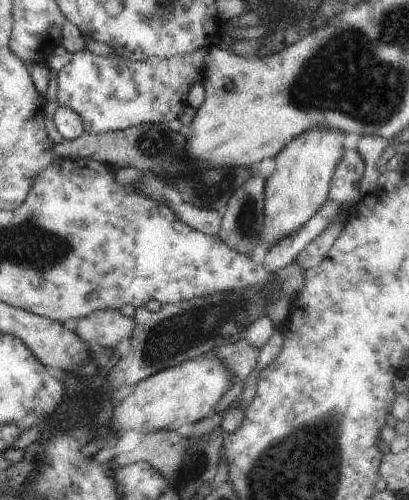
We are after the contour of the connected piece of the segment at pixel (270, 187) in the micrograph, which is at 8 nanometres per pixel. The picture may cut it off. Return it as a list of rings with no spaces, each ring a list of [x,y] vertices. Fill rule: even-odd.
[[[332,128],[307,129],[272,157],[275,165],[263,187],[263,225],[259,234],[265,248],[290,235],[323,204],[332,172],[343,156],[342,141],[347,134]]]

